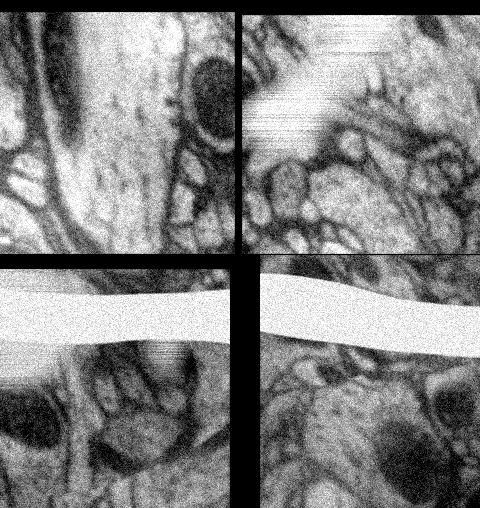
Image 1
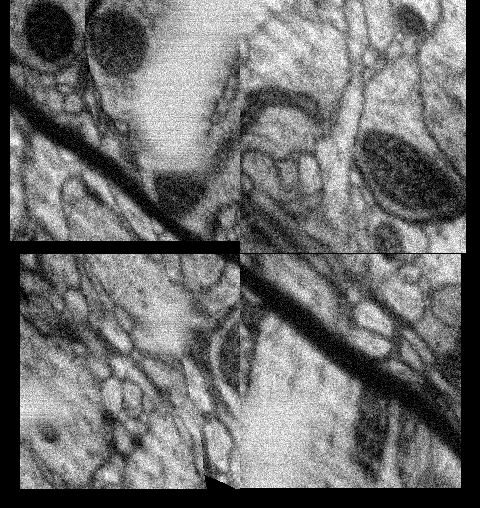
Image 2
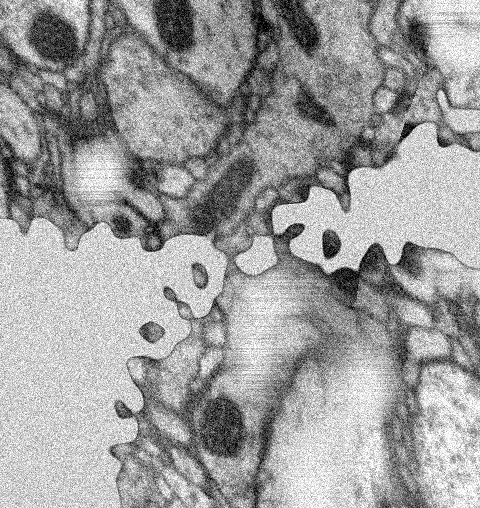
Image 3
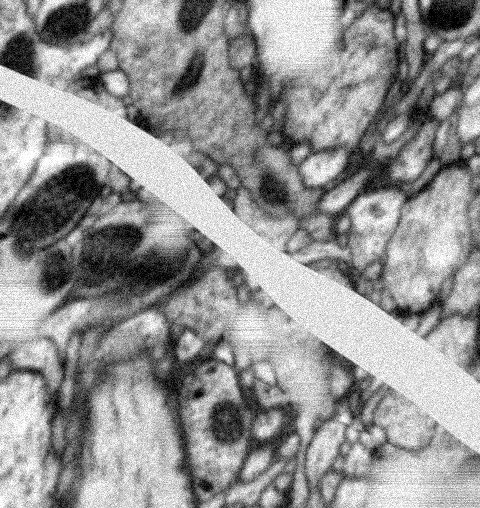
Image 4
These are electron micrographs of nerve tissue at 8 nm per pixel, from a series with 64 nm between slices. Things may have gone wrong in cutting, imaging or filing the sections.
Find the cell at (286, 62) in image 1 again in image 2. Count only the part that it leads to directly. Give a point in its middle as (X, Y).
(200, 399)

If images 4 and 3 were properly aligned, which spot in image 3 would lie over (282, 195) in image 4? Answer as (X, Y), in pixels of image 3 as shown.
(212, 207)

